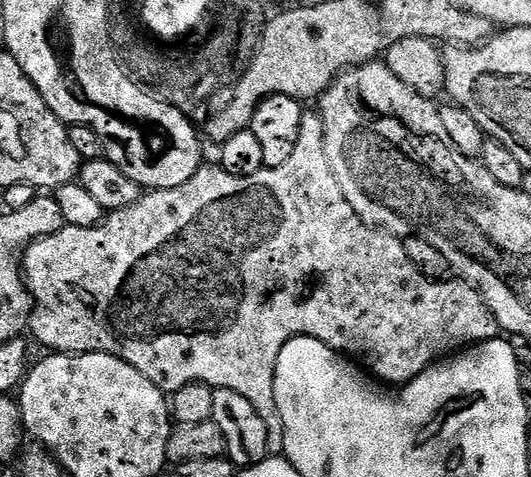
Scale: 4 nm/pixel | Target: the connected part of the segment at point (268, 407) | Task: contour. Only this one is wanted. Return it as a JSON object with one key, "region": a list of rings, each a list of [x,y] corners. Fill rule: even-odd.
{"region":[[[307,110],[304,111],[303,121],[301,122],[301,134],[297,138],[297,150],[293,150],[293,154],[285,163],[276,168],[262,168],[257,174],[249,174],[248,176],[238,176],[237,174],[229,174],[221,166],[204,166],[197,170],[197,174],[193,174],[193,178],[189,178],[189,182],[185,182],[181,186],[173,186],[172,188],[157,188],[148,191],[145,195],[136,201],[135,204],[129,205],[125,209],[117,209],[115,211],[108,211],[104,215],[103,223],[93,226],[92,228],[82,228],[81,226],[73,226],[72,228],[62,228],[57,234],[46,236],[40,240],[35,241],[34,244],[27,245],[22,257],[21,267],[25,277],[27,291],[31,293],[33,301],[31,305],[31,323],[29,325],[30,335],[35,335],[35,340],[39,344],[44,344],[47,350],[55,354],[78,354],[81,352],[104,352],[110,356],[121,358],[129,366],[133,366],[133,370],[141,370],[141,374],[145,374],[145,378],[149,378],[149,382],[153,382],[153,386],[157,386],[165,394],[174,394],[177,390],[181,390],[190,384],[208,384],[211,389],[224,388],[225,390],[233,390],[233,394],[241,394],[241,398],[246,398],[253,410],[257,410],[257,414],[261,414],[261,422],[265,422],[265,430],[269,434],[269,453],[272,457],[279,458],[283,456],[283,443],[285,442],[285,426],[279,417],[277,410],[277,398],[273,394],[273,382],[275,381],[275,371],[277,370],[277,358],[281,358],[281,350],[285,350],[285,346],[293,338],[298,336],[308,336],[309,338],[317,338],[321,342],[332,346],[343,346],[339,344],[351,344],[350,355],[364,356],[365,359],[371,363],[369,372],[376,381],[382,382],[384,385],[402,386],[408,384],[413,378],[417,378],[417,374],[421,374],[426,368],[431,367],[432,364],[450,357],[452,354],[458,353],[460,350],[466,350],[476,344],[483,344],[487,340],[494,340],[500,335],[501,329],[495,320],[495,315],[489,310],[489,306],[483,301],[483,296],[471,284],[467,283],[462,278],[444,278],[441,280],[430,280],[430,278],[420,270],[413,262],[413,258],[409,258],[409,254],[405,254],[405,246],[400,237],[393,235],[391,232],[382,228],[375,228],[372,224],[367,224],[357,214],[357,210],[353,210],[353,206],[349,204],[345,198],[345,194],[341,192],[341,185],[337,182],[337,174],[333,174],[333,166],[329,164],[329,158],[325,152],[325,126],[323,125],[323,118],[318,111]]]}

